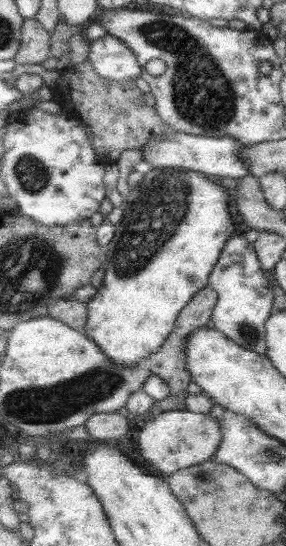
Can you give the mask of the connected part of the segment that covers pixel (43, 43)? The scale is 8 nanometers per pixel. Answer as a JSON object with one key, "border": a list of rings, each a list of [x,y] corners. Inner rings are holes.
{"border":[[[25,18],[23,25],[22,45],[16,63],[40,64],[51,56],[50,34],[38,18]]]}

